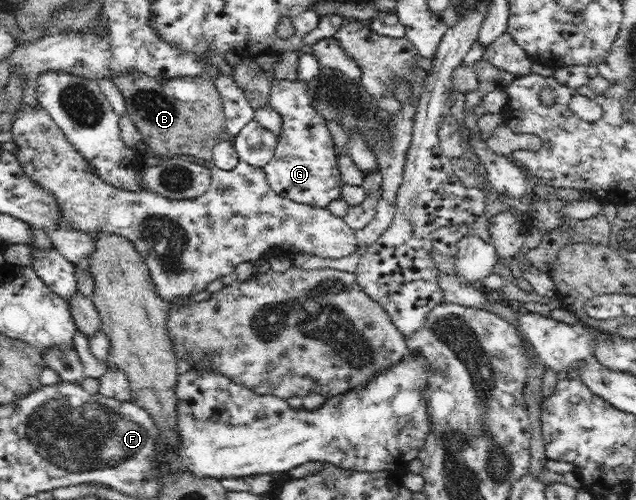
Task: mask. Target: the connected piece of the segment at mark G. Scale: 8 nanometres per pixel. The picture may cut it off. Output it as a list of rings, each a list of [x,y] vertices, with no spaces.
[[[273,79],[269,96],[270,106],[283,119],[281,138],[276,138],[273,159],[263,166],[267,181],[275,193],[295,202],[327,208],[331,200],[341,196],[341,173],[336,159],[336,147],[326,121],[313,107],[304,80]]]

